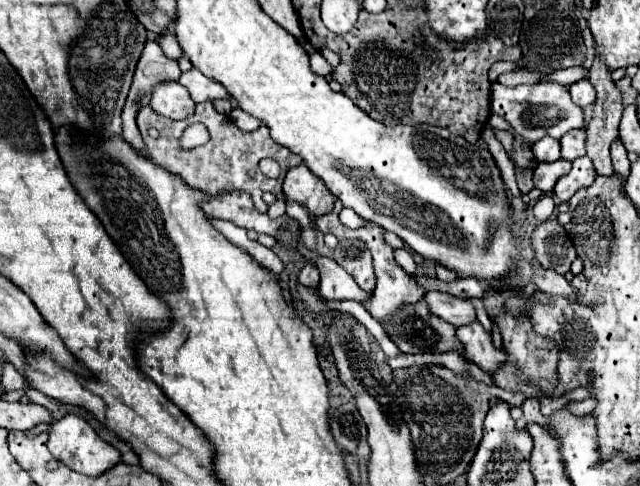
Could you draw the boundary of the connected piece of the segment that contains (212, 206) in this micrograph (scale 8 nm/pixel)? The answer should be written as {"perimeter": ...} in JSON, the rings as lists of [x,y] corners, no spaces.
{"perimeter":[[[226,193],[220,197],[212,195],[210,201],[202,205],[202,209],[210,217],[228,219],[244,229],[254,229],[256,233],[268,233],[268,235],[278,233],[280,223],[284,221],[284,217],[270,219],[268,215],[258,213],[246,193]]]}

